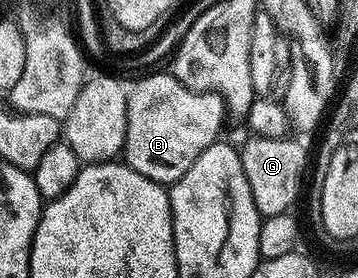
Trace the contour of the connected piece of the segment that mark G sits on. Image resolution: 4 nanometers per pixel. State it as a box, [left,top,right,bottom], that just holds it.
[241,137,306,217]

